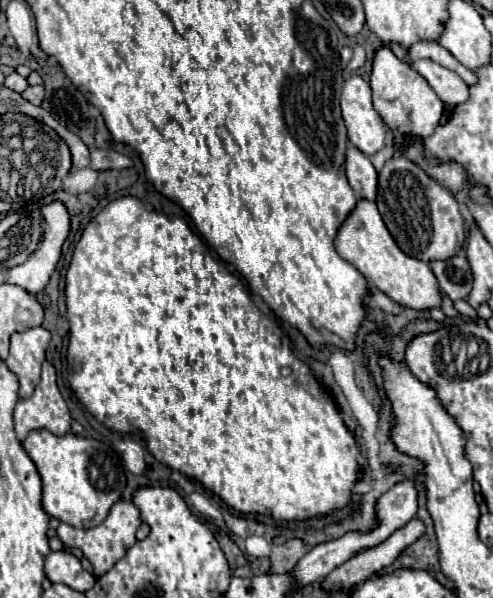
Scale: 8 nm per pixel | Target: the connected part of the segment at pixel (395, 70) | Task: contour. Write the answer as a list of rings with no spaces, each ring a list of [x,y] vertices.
[[[381,44],[373,54],[371,68],[371,88],[375,110],[383,116],[383,122],[395,134],[395,146],[399,146],[401,136],[431,136],[443,116],[445,102],[427,86],[427,80],[411,66],[411,62],[397,58],[389,46]]]

